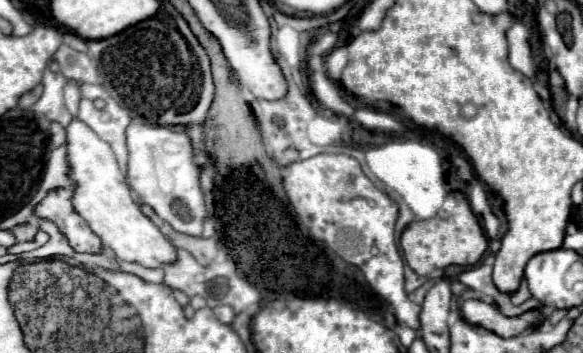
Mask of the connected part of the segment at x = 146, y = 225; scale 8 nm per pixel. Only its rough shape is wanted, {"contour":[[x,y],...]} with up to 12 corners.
{"contour":[[66,126],[72,206],[120,260],[176,248],[140,212],[108,142]]}

